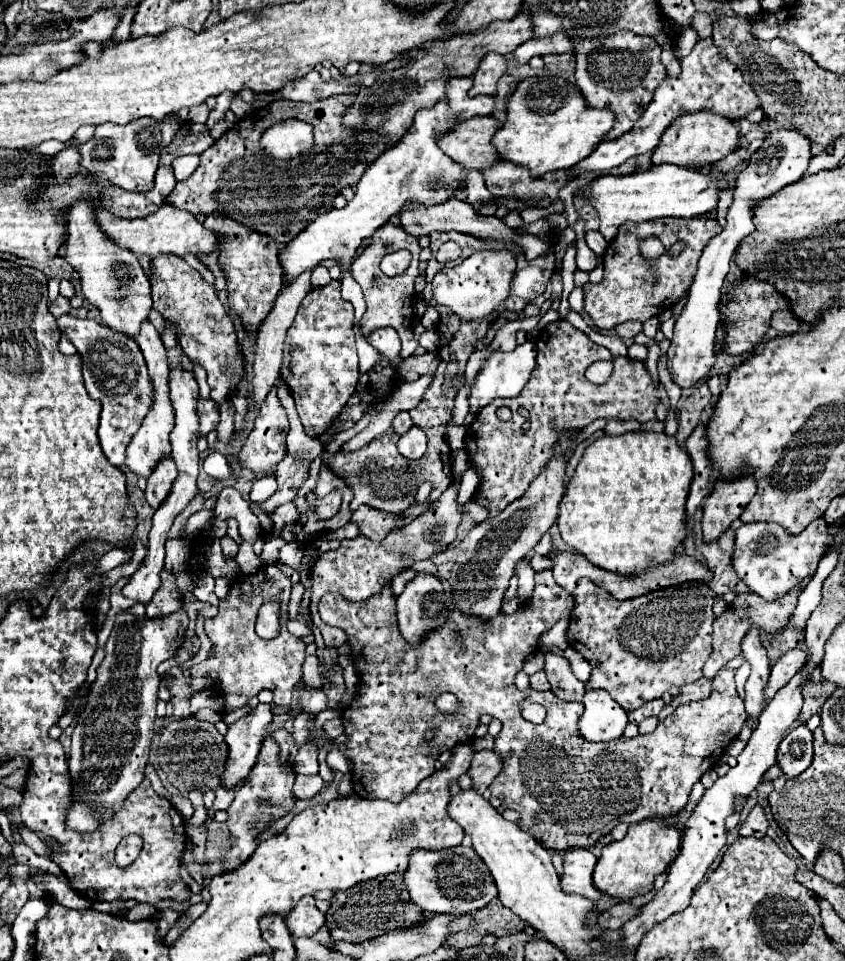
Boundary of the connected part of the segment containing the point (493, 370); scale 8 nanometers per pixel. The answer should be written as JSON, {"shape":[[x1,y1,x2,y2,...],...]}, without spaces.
{"shape":[[525,341,523,345,517,345,511,353,503,353,503,351,491,353,491,357,487,359,485,367,477,373,475,383,471,387,471,393,469,393,471,413,477,413,495,397,517,397,521,393,521,389,525,387,525,383,529,381,533,369,537,367,535,357,537,357,537,351,535,351,533,341]]}

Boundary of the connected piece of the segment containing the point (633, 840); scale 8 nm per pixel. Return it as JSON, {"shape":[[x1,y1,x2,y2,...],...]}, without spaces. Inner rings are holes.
{"shape":[[653,817,647,821,639,821,635,825,629,825,627,835,621,841,611,841,603,847,601,857,595,865,593,883,603,893,609,893,611,897,617,897,619,901,629,901,635,895,645,895,651,891,655,875,663,873,681,851,683,831,669,823,669,817]]}

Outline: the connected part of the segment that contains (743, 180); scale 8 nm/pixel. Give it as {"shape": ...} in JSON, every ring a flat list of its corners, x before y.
{"shape":[[777,129,771,131,761,149,757,149,747,167,741,169,739,177,737,177,737,187,735,187,735,195,733,195,733,205,729,207,727,215,725,215,725,227,719,235,715,235,709,245,703,249,703,255,699,259,699,269,695,273,693,285,689,289,689,297,687,297,687,305,683,307,681,315,675,321,675,329,673,329,673,339,671,339,671,347,669,351,675,351,669,359,669,373,671,379,681,387,693,387,697,381,701,381,703,377,707,377,709,369,715,363,715,331,719,327,719,299,721,299,721,287,725,281,725,275,729,273,729,263,733,253,737,251,739,243,753,233,753,209,757,203,761,203,763,199,775,195,777,191,781,191,783,187,791,185,793,181,801,179,807,165,811,159,811,151,809,151,809,139,801,137,799,133,793,133,791,129]]}

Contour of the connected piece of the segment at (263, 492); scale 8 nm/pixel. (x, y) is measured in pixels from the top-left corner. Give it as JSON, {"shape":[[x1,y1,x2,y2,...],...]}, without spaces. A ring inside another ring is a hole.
{"shape":[[265,475,261,479,257,479,253,483,253,489,251,489,251,501,253,503,261,503,265,501,267,497,271,497,271,493,275,491,275,477,273,475]]}

